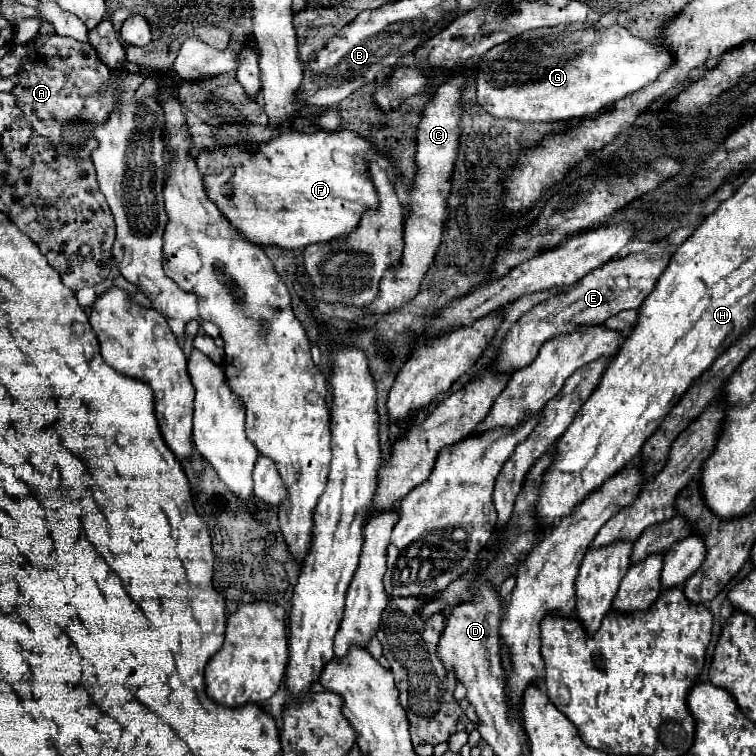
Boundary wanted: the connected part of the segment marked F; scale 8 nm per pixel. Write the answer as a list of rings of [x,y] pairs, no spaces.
[[[287,131],[271,137],[263,143],[247,143],[241,147],[225,145],[215,149],[203,149],[197,155],[197,167],[203,175],[205,191],[209,199],[221,209],[221,213],[229,219],[231,227],[237,233],[261,247],[277,245],[289,251],[305,249],[311,243],[325,243],[333,237],[347,235],[357,229],[361,215],[365,209],[377,207],[377,191],[369,181],[369,163],[379,163],[387,169],[389,179],[399,181],[401,175],[393,167],[393,163],[375,151],[367,139],[359,137],[351,131],[315,131],[315,133],[299,133]]]

